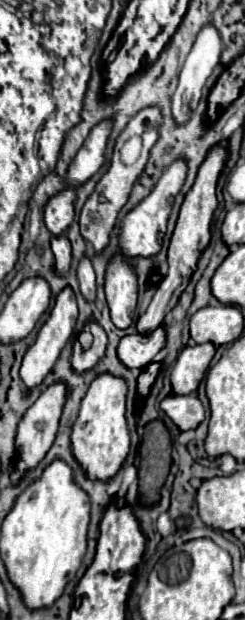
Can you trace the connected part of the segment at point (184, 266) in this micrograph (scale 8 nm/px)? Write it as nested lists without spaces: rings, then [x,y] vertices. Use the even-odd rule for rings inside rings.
[[[214,147],[208,153],[206,161],[202,163],[202,167],[198,171],[198,177],[196,177],[196,183],[188,191],[188,195],[186,195],[186,199],[184,199],[184,203],[180,207],[176,229],[172,233],[172,241],[170,241],[170,249],[168,249],[170,269],[166,273],[166,277],[162,279],[162,283],[158,285],[150,307],[138,319],[138,323],[136,323],[136,331],[138,333],[152,333],[152,329],[158,329],[164,323],[166,315],[176,307],[176,303],[180,301],[180,295],[184,293],[186,285],[190,283],[190,277],[198,267],[198,259],[200,259],[202,251],[208,247],[208,243],[210,243],[210,221],[212,221],[212,213],[214,213],[216,205],[218,205],[218,201],[216,201],[216,181],[218,181],[218,175],[220,175],[226,159],[228,159],[228,151],[222,149],[222,147]]]

